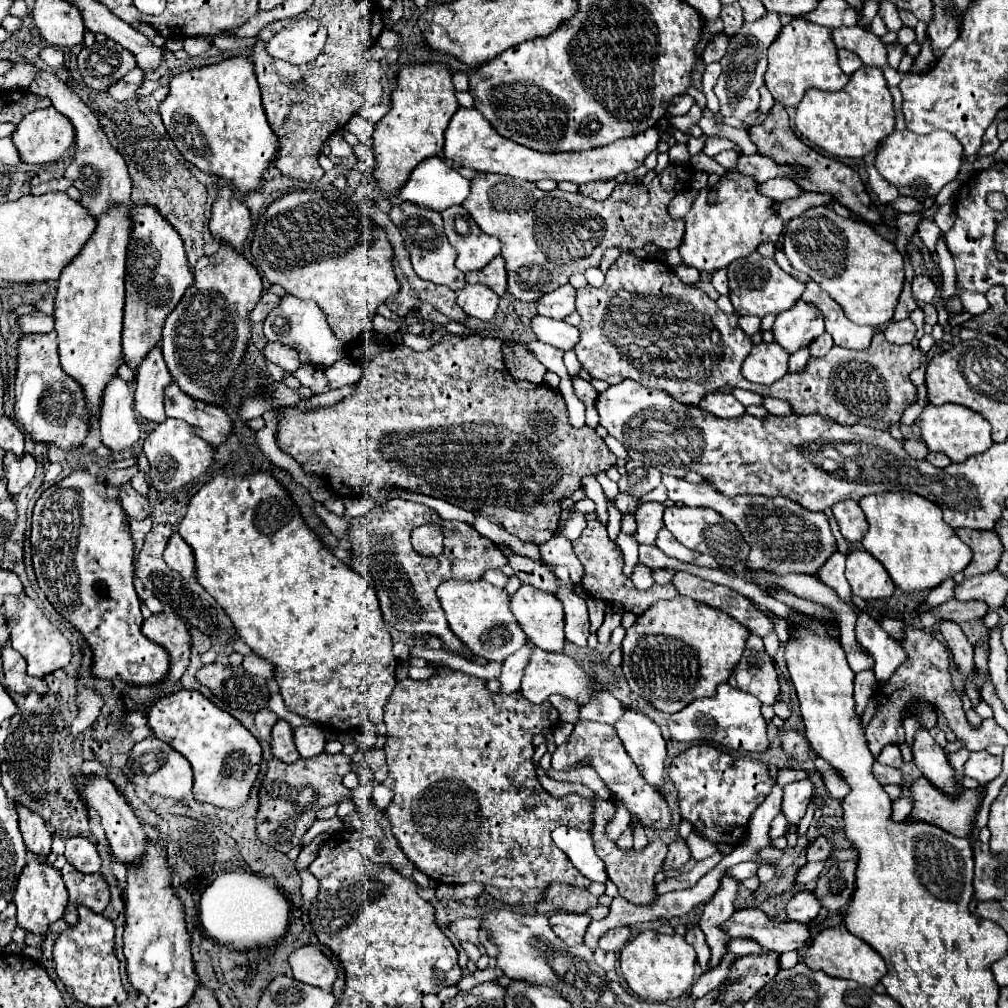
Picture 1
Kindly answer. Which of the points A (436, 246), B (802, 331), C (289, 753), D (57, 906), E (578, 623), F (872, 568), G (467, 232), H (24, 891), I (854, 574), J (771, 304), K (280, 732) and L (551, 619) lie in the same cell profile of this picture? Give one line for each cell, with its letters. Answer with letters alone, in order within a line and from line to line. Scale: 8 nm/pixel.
A
B
C K
D H
E
F I
G
J
L

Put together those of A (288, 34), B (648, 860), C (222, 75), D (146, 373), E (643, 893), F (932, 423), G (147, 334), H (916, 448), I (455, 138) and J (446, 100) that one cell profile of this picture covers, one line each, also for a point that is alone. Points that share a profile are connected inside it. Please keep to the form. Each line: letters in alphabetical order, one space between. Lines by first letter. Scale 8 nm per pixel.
A
B E
C
D
F
G
H
I
J

